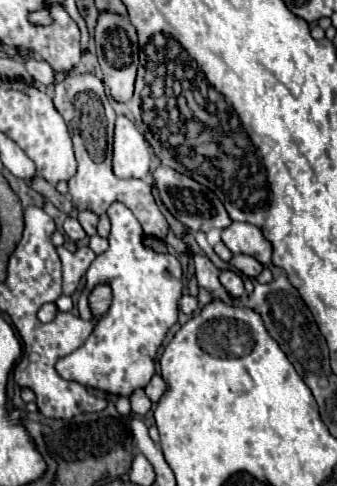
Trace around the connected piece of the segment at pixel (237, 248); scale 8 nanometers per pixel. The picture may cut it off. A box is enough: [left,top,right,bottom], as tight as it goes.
[222,222,270,266]

